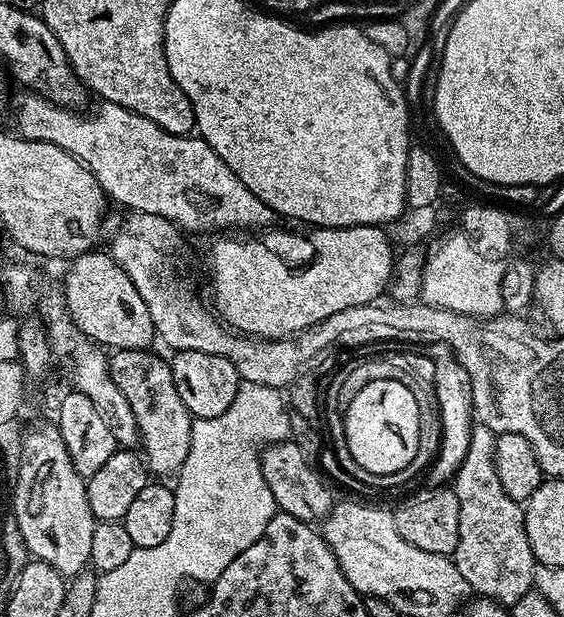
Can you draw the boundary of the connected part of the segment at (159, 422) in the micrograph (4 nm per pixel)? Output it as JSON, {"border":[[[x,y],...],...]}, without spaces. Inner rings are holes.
{"border":[[[117,350],[109,361],[113,384],[121,388],[121,396],[125,396],[129,408],[133,408],[137,438],[141,446],[143,442],[141,454],[148,471],[152,475],[178,475],[185,456],[189,456],[193,419],[177,392],[177,384],[173,384],[170,361],[166,357],[158,358],[151,350]]]}

